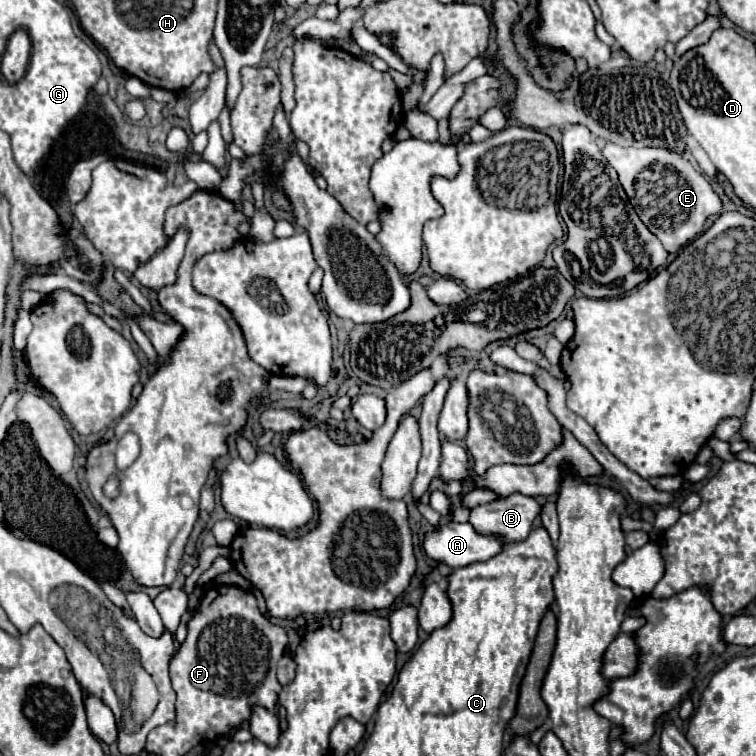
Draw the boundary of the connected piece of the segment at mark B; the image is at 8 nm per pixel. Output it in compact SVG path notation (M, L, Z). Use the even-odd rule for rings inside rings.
M510 494L472 508L468 522L478 534L498 536L502 542L520 542L530 534L538 514L540 504L534 498Z

